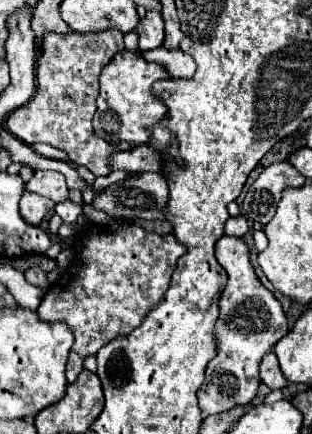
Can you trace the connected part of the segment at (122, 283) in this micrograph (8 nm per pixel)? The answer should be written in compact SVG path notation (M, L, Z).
M128 226L114 234L96 234L96 228L90 228L86 234L78 236L76 262L54 286L50 286L38 306L40 320L66 322L74 334L74 346L66 366L66 378L70 384L82 372L86 356L96 354L104 344L116 336L126 336L144 322L144 316L170 288L176 260L184 252L186 248L176 242L172 234L160 236L140 226Z

